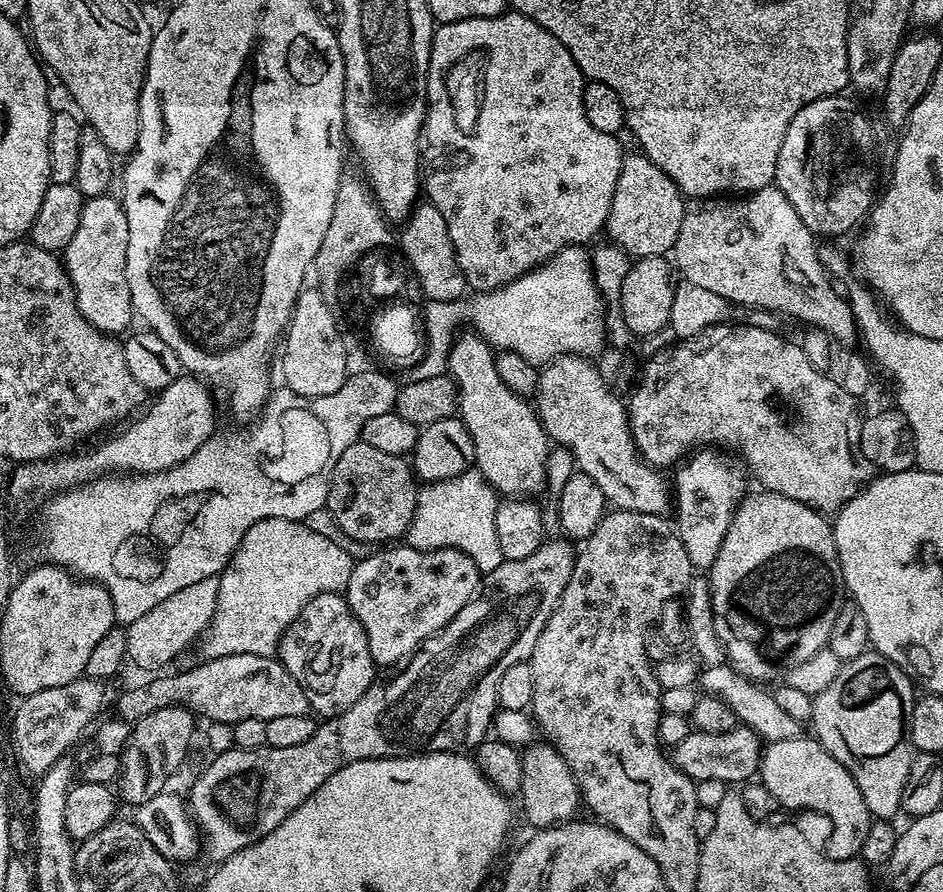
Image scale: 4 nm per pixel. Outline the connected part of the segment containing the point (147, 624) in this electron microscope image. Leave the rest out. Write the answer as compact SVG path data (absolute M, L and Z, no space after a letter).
M219 576L202 578L201 581L170 594L170 597L158 602L154 609L148 610L146 614L127 625L127 659L142 670L158 672L165 669L162 667L182 653L197 635L198 638L207 629L214 610L217 609L219 585Z

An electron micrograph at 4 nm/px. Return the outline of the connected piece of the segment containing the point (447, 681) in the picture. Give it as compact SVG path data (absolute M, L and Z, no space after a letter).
M545 539L538 551L530 554L530 558L505 560L493 572L487 573L483 577L480 591L472 597L471 602L466 606L462 606L462 610L458 610L458 614L454 614L454 618L444 629L436 633L435 636L431 636L421 648L416 649L408 657L403 667L399 669L401 672L389 684L374 682L368 687L366 694L362 694L362 698L358 698L358 702L354 702L354 706L350 706L350 710L346 710L337 716L327 717L323 722L317 723L314 734L310 734L310 738L306 738L306 742L301 742L299 746L282 746L281 748L265 746L255 748L254 750L246 750L245 748L233 746L228 752L213 755L210 759L212 761L205 766L204 773L193 782L192 793L186 796L187 807L190 809L191 817L195 827L198 829L199 835L202 837L203 855L208 855L213 862L219 862L230 858L234 854L238 854L238 850L246 850L246 846L250 846L254 842L266 838L266 834L270 834L270 830L274 830L298 806L302 806L302 802L306 802L306 798L310 798L310 794L314 794L314 790L318 790L318 786L322 786L326 782L326 778L330 778L330 774L338 774L338 770L342 770L342 766L350 766L350 762L381 760L382 758L390 758L391 756L418 756L421 752L460 752L461 750L475 750L479 748L485 740L489 739L492 721L496 719L498 711L496 703L496 699L498 698L498 682L502 682L502 674L506 674L506 670L510 670L510 666L523 664L531 657L534 650L534 642L538 642L538 634L542 634L542 630L546 626L550 614L558 606L558 602L566 590L566 582L570 582L570 574L574 570L577 549L574 547L571 539L559 539Z

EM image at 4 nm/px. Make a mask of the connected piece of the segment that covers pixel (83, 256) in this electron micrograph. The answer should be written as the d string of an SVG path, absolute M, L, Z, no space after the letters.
M112 194L90 196L80 208L76 229L64 248L64 269L72 283L78 310L100 332L121 334L134 320L130 286L126 278L128 227L124 205Z

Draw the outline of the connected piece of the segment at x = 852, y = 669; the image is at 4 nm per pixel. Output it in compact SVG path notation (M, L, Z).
M875 650L863 652L858 658L847 661L841 667L838 678L814 697L814 714L810 721L815 739L819 740L827 752L852 774L858 790L862 790L862 798L866 802L869 814L876 820L891 821L892 816L900 816L902 809L902 790L906 786L906 778L910 774L912 757L911 747L896 748L905 743L908 723L912 717L912 706L918 696L914 691L911 678L894 662L880 655Z

